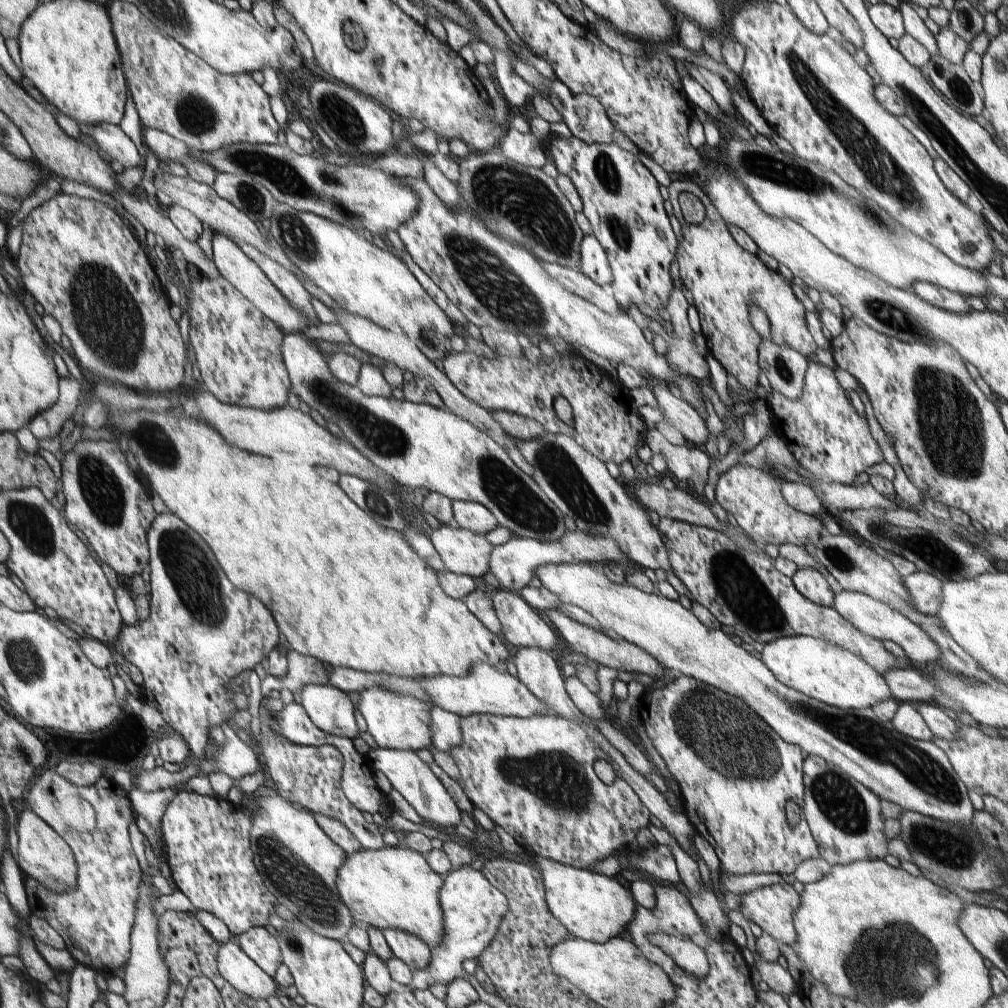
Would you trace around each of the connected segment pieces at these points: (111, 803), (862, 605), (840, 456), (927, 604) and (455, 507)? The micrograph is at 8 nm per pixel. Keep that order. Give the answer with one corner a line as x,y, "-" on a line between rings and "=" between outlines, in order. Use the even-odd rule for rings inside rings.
45,768
33,780
31,788
27,788
25,806
33,814
39,814
39,818
43,818
43,822
47,822
51,830
61,832
65,836
67,846
71,846
75,854
77,866
75,884
61,892
47,888
45,884
31,876
23,876
23,890
31,916
45,920
61,936
65,950
71,954
71,958
75,958
75,964
87,966
97,974
117,972
131,958
131,928
135,926
135,900
139,898
139,872
141,872
127,838
127,824
133,822
127,790
119,788
109,778
97,778
97,784
77,788
63,780
59,774
55,774
55,770
=
841,590
839,594
835,594
835,612
839,616
843,616
843,620
847,620
855,630
859,630
863,636
871,636
875,640
891,640
895,642
903,652
905,658
911,664
923,666
925,662
939,662
939,646
927,636
927,632
923,628
919,628
917,624
913,624
909,618
905,618
903,614
899,614
897,610
889,608
887,604
883,604
881,600
875,600
871,596
859,594
859,592
847,592
=
809,362
803,394
799,400
791,402
777,392
771,392
765,402
773,416
773,430
777,430
779,438
791,450
795,460
803,464
803,468
807,468
811,474
827,482
853,484
851,480
865,468
885,462
883,450
867,424
867,416
853,408
847,392
833,378
831,368
=
919,570
899,578
909,596
909,606
923,616
933,616
937,608
935,602
939,600
939,582
=
451,500
451,510
453,510
453,516
455,516
457,526
463,528
463,530
469,530
471,534
483,536
483,532
497,528
495,518
481,504

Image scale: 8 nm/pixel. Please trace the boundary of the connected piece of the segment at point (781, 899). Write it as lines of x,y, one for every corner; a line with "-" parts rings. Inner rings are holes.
765,884
737,894
737,900
737,912
743,916
745,922
759,926
761,932
771,936
771,940
779,944
795,944
789,916
797,904
797,894
789,884

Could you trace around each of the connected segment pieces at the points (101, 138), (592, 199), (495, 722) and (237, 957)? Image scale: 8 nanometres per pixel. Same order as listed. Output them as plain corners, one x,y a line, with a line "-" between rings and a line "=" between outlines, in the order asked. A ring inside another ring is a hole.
97,124
91,128
91,138
103,150
107,156
113,158
113,162
119,162
125,170
133,168
145,168
145,158
139,156
133,142
121,132
119,126
113,124
=
571,136
567,140
547,138
543,142
543,146
545,146
549,160
555,164
557,174
565,174
573,182
573,186
583,202
583,214
593,228
593,238
603,248
607,262
611,266
611,274
613,274
611,290
613,290
613,298
615,298
619,310
627,312
629,304
645,304
651,310
665,306
667,294
673,288
671,280
669,280
669,266
673,262
673,252
675,252
675,234
673,234
669,220
665,216
665,210
663,210
659,184
655,182
651,172
639,162
637,156
633,156
631,152
623,150
621,146
617,146
613,142
609,142
609,144
583,142
583,140
577,140
=
473,714
459,718
457,724
461,742
451,746
447,752
457,766
457,784
461,792
473,808
481,810
493,824
501,826
517,846
533,852
535,858
547,858
577,870
603,874
603,860
631,844
639,828
647,828
651,814
643,808
633,790
617,774
611,784
603,784
597,778
593,764
597,760
607,762
607,756
577,724
551,714
=
235,940
217,942
219,948
215,950
215,968
219,970
219,976
235,988
235,992
243,996
253,998
267,998
271,994
279,994
279,988
275,986
273,978
269,978
243,950

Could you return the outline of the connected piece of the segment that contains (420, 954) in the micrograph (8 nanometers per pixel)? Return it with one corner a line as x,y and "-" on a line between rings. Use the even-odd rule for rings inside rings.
383,928
381,934
393,958
399,958
409,970
423,968
429,962
429,948
415,934
399,928

